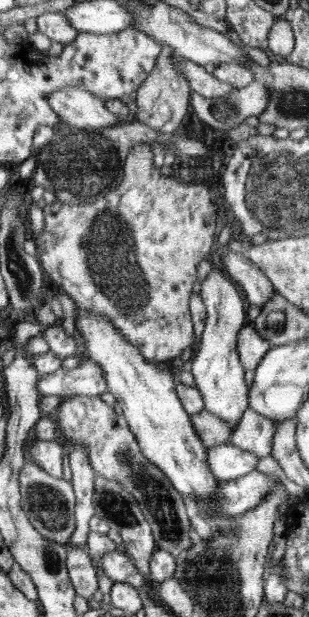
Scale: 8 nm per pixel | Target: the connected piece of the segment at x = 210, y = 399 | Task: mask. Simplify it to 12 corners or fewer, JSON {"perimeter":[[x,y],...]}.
{"perimeter":[[228,272],[200,284],[208,319],[191,372],[234,432],[249,409],[237,349],[244,301]]}

